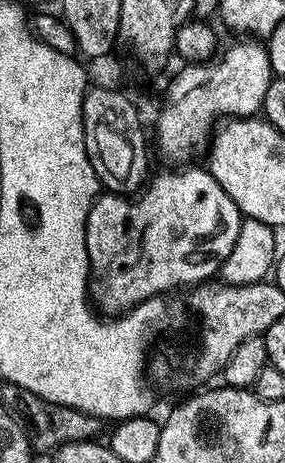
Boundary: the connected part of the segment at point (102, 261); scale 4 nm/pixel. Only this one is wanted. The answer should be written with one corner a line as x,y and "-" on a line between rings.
190,167
187,171
162,171
133,197
99,194
86,218
86,252
90,258
88,294
103,316
117,317
141,308
145,299
161,296
173,287
193,288
215,278
222,262
230,256
240,237
243,214
220,189
209,170

